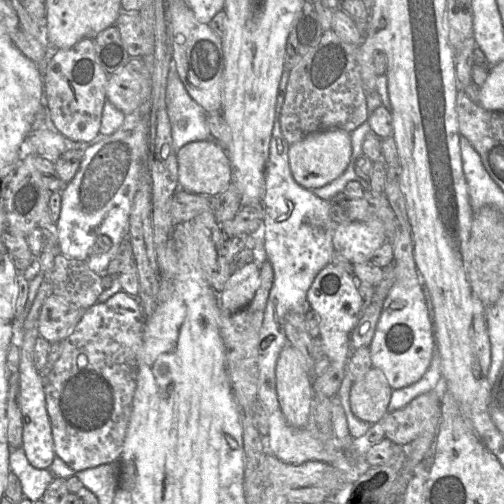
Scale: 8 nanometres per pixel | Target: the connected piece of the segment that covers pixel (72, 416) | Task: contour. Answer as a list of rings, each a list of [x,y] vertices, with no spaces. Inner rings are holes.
[[[121,290],[85,310],[44,380],[55,456],[75,471],[119,460],[137,388],[144,313],[137,298]]]

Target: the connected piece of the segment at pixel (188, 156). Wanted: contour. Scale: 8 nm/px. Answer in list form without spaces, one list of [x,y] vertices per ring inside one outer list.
[[[213,141],[189,142],[177,151],[180,188],[195,194],[218,195],[232,181],[226,151]]]

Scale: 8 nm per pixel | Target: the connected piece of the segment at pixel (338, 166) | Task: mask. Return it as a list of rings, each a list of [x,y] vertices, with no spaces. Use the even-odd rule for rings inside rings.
[[[326,129],[311,133],[291,144],[288,153],[294,180],[308,190],[323,187],[340,177],[347,169],[351,156],[350,133],[342,129]]]

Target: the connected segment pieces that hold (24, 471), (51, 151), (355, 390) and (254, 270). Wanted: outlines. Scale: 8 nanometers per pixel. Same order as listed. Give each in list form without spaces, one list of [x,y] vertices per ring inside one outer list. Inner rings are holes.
[[[22,447],[11,448],[9,468],[10,472],[19,478],[24,498],[33,503],[43,498],[46,489],[55,477],[50,469],[34,468],[29,463]]]
[[[55,128],[32,129],[20,145],[20,160],[30,154],[37,154],[52,163],[62,154],[73,149],[85,149],[90,143],[81,143],[70,140]]]
[[[373,366],[351,385],[350,405],[353,414],[371,425],[381,422],[388,413],[392,390],[384,373]]]
[[[254,262],[232,273],[220,293],[220,307],[224,313],[236,313],[246,308],[259,284],[260,269]]]

